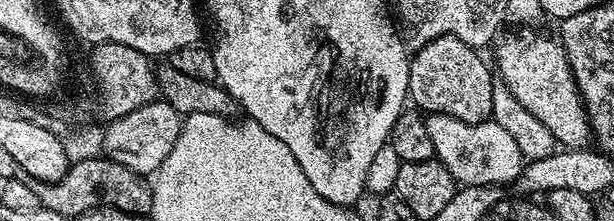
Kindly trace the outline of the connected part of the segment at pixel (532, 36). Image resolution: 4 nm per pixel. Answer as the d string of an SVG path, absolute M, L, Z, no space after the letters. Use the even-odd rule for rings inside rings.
M523 27L519 33L504 36L498 42L499 50L495 53L494 64L501 76L502 84L510 90L511 96L517 99L527 111L533 111L560 146L569 149L586 149L592 144L591 119L583 96L575 82L571 63L567 58L567 49L558 36L550 37L547 33L538 33L538 28Z

